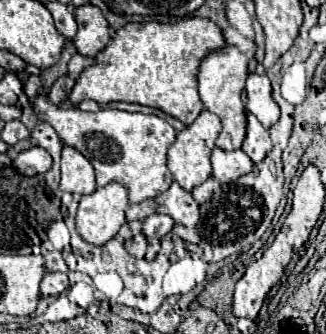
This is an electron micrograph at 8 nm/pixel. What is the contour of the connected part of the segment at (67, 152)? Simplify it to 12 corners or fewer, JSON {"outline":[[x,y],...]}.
{"outline":[[64,147],[62,191],[96,189],[94,167],[74,147]]}

